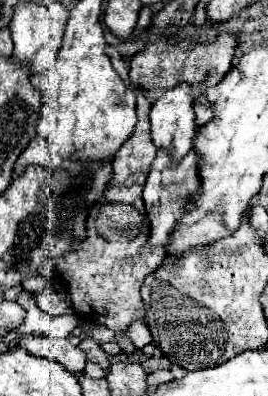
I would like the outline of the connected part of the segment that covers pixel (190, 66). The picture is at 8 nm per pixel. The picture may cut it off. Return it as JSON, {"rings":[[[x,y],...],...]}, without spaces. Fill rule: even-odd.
{"rings":[[[229,33],[217,37],[215,43],[205,45],[193,45],[187,41],[181,41],[181,45],[175,45],[173,41],[167,41],[167,45],[147,45],[145,53],[137,53],[129,63],[129,81],[133,89],[143,87],[147,91],[147,99],[153,103],[157,101],[163,91],[177,87],[179,83],[189,83],[195,87],[197,93],[205,91],[211,85],[217,85],[223,75],[231,69],[231,59],[235,55],[235,37]]]}

